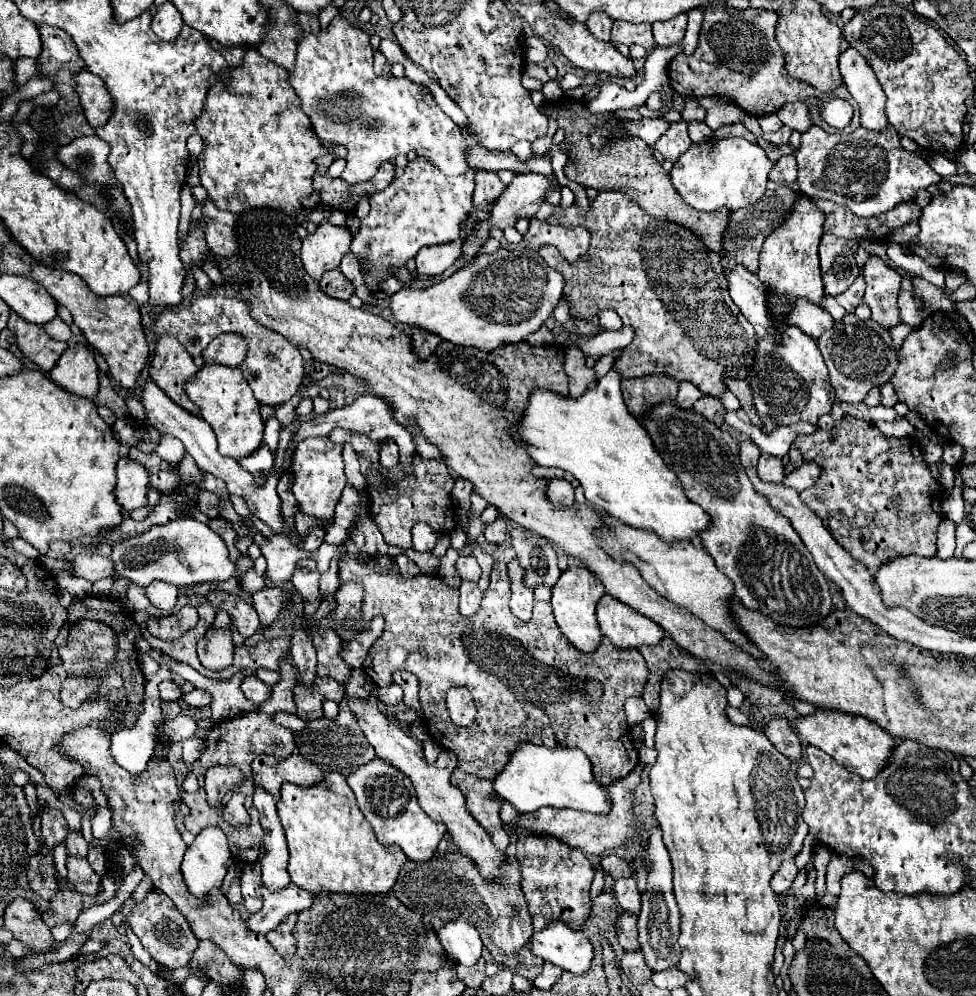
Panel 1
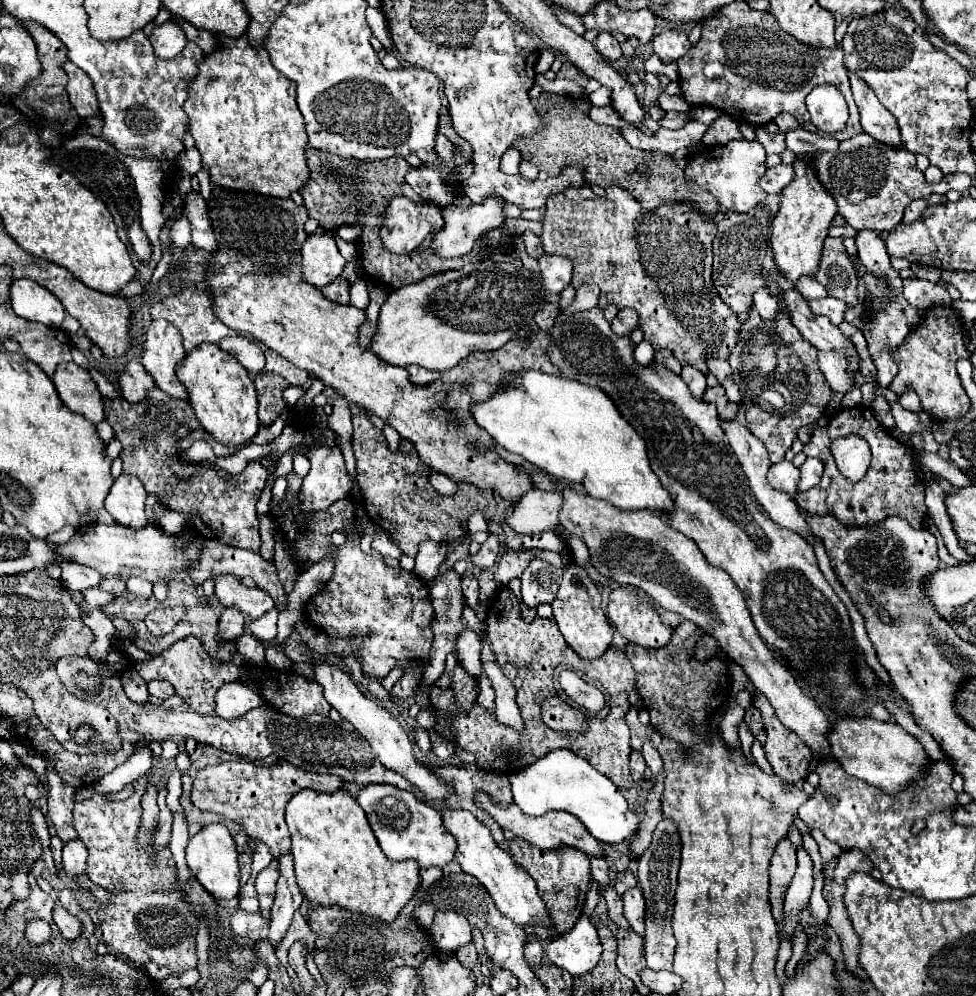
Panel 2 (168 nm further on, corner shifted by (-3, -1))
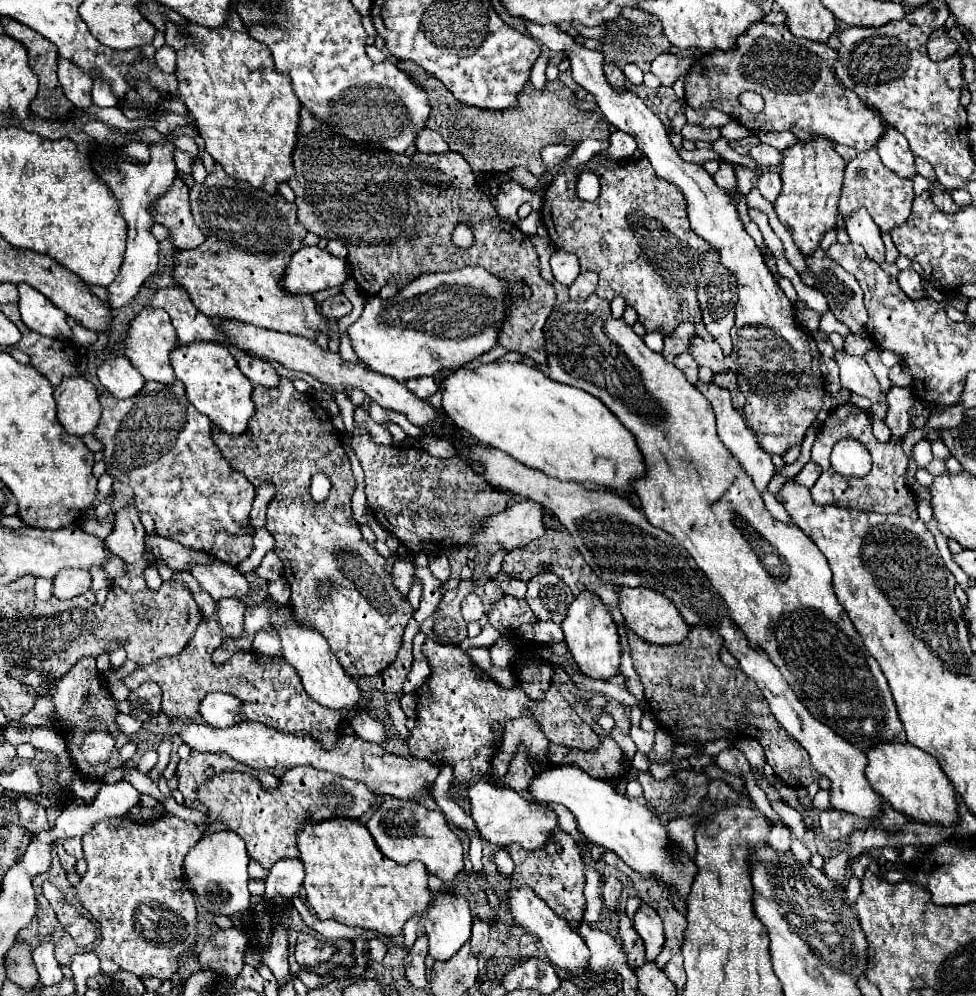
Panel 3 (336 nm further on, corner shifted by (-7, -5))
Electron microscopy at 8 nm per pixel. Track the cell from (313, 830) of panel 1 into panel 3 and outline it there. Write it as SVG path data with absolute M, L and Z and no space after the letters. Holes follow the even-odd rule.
M330 819L308 823L298 835L298 849L306 869L304 889L308 893L308 905L318 915L318 919L334 919L338 923L370 929L392 939L402 933L402 927L410 917L422 915L432 901L432 893L428 889L428 873L424 865L420 865L420 861L410 861L408 865L396 865L394 861L388 861L388 857L384 857L380 849L376 849L372 835L360 821Z

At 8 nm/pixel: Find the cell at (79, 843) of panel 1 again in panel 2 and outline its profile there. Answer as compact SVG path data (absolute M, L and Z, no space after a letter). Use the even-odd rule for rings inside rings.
M50 763L48 767L48 817L52 825L56 827L56 835L66 843L70 839L76 839L76 829L72 829L72 805L74 805L74 791L72 787L62 785L60 777L52 771Z

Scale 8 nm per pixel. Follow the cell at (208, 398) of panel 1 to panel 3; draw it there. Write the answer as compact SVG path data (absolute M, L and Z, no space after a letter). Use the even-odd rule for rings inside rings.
M196 341L196 345L178 345L170 353L170 361L176 377L184 383L188 401L212 423L216 423L228 435L244 433L250 417L254 415L252 383L240 373L236 359L224 345L212 345L212 341Z

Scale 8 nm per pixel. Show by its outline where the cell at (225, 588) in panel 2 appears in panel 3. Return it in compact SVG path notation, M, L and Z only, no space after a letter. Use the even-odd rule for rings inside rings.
M220 559L212 561L212 565L192 565L188 569L194 579L200 583L202 591L212 595L214 601L220 601L222 597L236 597L246 599L250 595L250 587L232 565L222 563Z

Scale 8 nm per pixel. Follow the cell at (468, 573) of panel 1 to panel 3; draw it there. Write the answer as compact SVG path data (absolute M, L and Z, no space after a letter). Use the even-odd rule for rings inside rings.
M470 593L470 595L464 597L464 601L462 601L462 617L468 623L478 621L478 623L486 625L486 609L484 609L484 605L482 605L482 601L480 601L480 597L476 593Z

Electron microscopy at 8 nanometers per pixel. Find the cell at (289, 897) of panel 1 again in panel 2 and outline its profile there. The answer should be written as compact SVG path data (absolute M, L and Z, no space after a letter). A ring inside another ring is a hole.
M236 909L230 917L230 931L234 937L242 937L242 935L250 935L252 931L260 929L268 925L268 921L262 917L262 913L248 913L242 909Z

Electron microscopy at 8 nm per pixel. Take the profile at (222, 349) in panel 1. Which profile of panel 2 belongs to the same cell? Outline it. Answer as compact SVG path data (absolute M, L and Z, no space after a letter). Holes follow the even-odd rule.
M242 335L224 337L224 341L220 341L218 347L222 351L230 353L232 357L236 357L246 371L258 373L264 367L264 351L262 351L262 347L256 345L248 337L242 337Z

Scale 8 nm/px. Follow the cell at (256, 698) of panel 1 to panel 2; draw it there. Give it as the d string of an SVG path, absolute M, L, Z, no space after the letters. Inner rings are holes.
M234 681L234 683L224 685L216 693L216 715L224 719L234 719L262 705L266 705L262 693L258 691L256 685L250 685L250 683Z

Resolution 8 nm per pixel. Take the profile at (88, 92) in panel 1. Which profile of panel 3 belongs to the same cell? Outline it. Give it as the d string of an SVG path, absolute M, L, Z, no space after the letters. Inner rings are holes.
M58 57L58 81L64 91L64 95L80 109L86 109L92 105L92 79L88 73L84 73L74 63L66 61L66 57Z

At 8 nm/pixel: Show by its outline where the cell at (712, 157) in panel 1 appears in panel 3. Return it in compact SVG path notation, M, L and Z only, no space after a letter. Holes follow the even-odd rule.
M756 145L750 149L750 155L756 159L758 165L768 165L768 167L776 167L782 161L780 151L772 149L770 145Z

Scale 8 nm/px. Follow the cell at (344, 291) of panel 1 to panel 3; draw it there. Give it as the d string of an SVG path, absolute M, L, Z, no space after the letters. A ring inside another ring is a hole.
M336 293L332 297L328 297L324 303L322 303L322 313L328 317L328 319L334 319L338 321L340 317L348 315L352 311L352 305L350 301L342 295L342 293Z

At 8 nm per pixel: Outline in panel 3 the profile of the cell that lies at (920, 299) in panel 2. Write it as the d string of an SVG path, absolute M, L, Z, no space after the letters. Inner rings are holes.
M906 269L898 273L898 285L900 289L910 297L910 299L920 299L924 297L924 289L922 289L922 279L914 269Z

